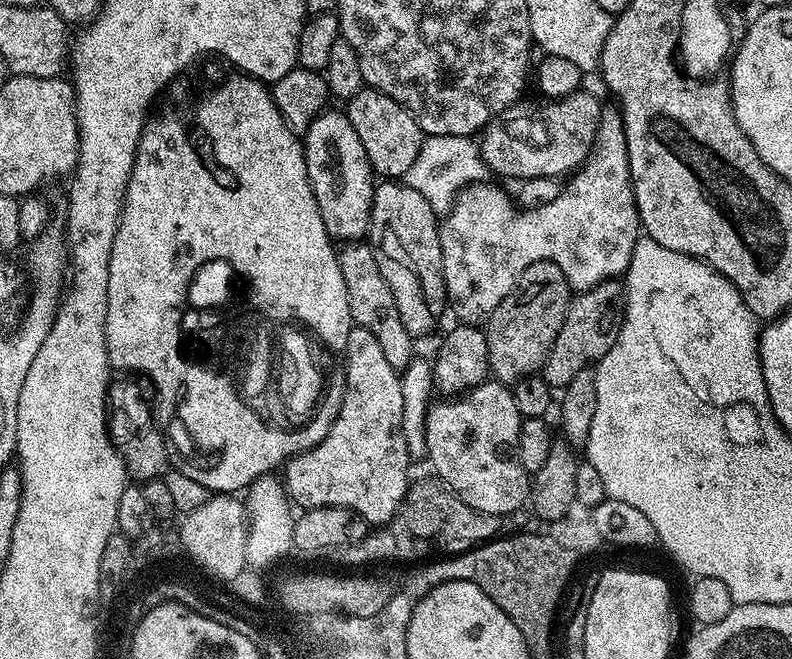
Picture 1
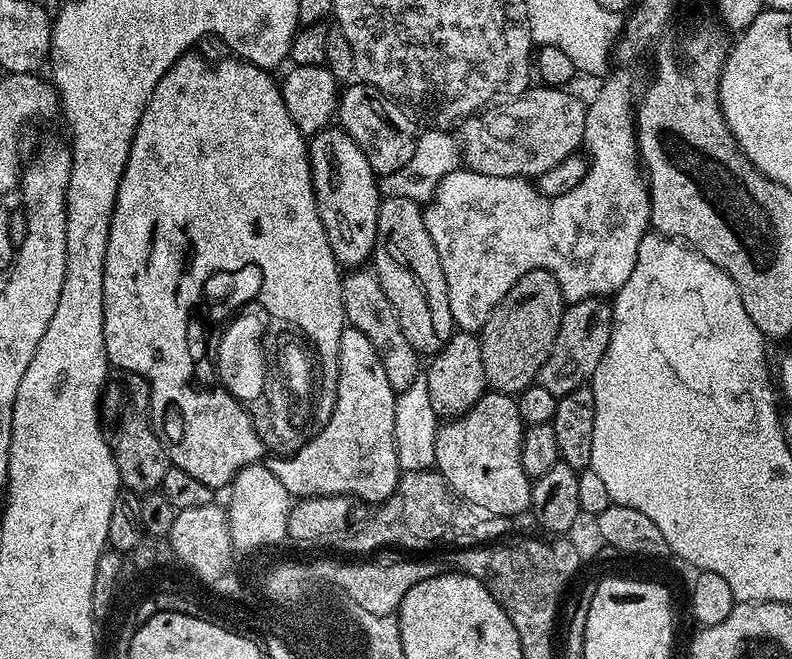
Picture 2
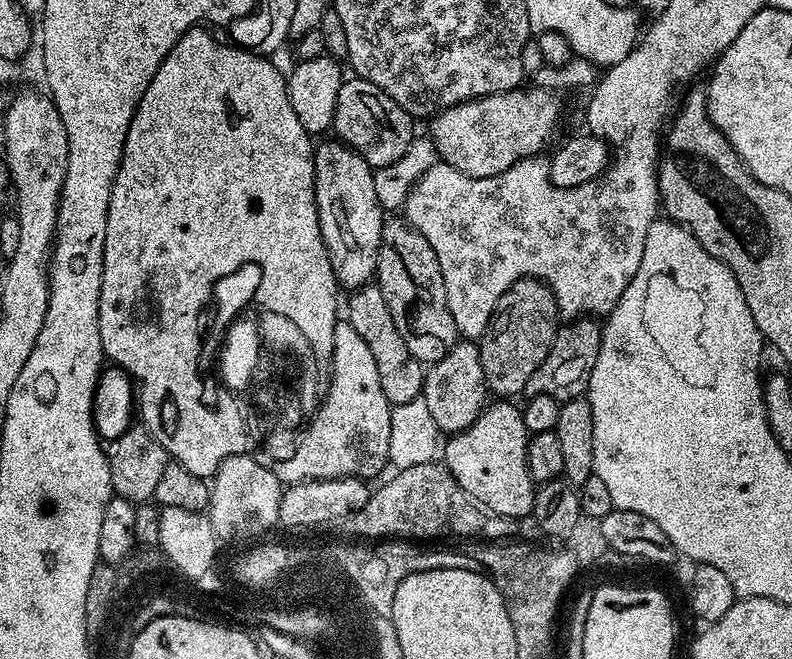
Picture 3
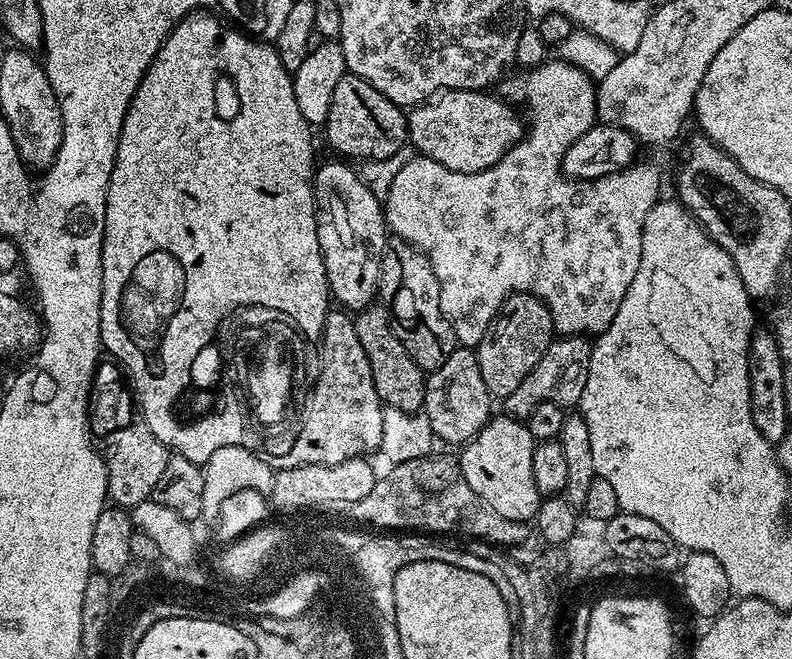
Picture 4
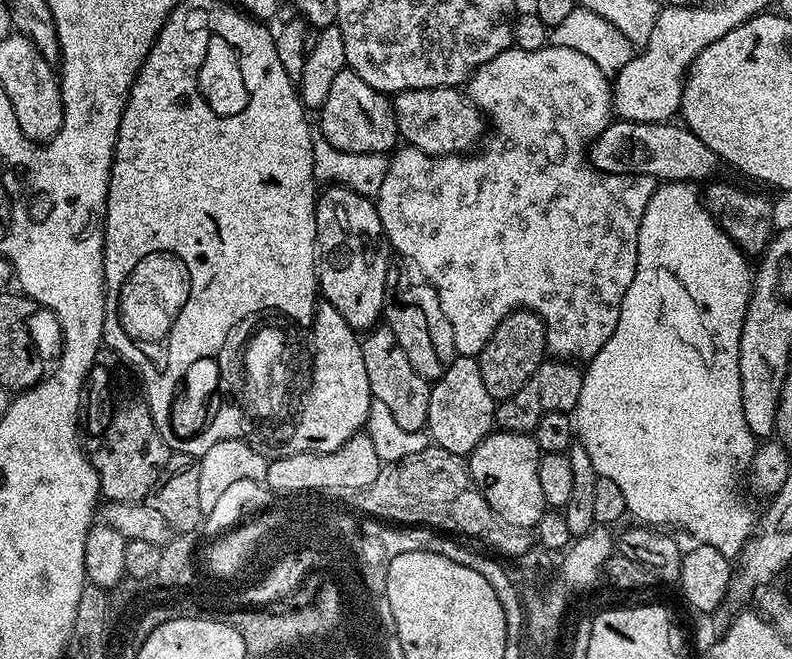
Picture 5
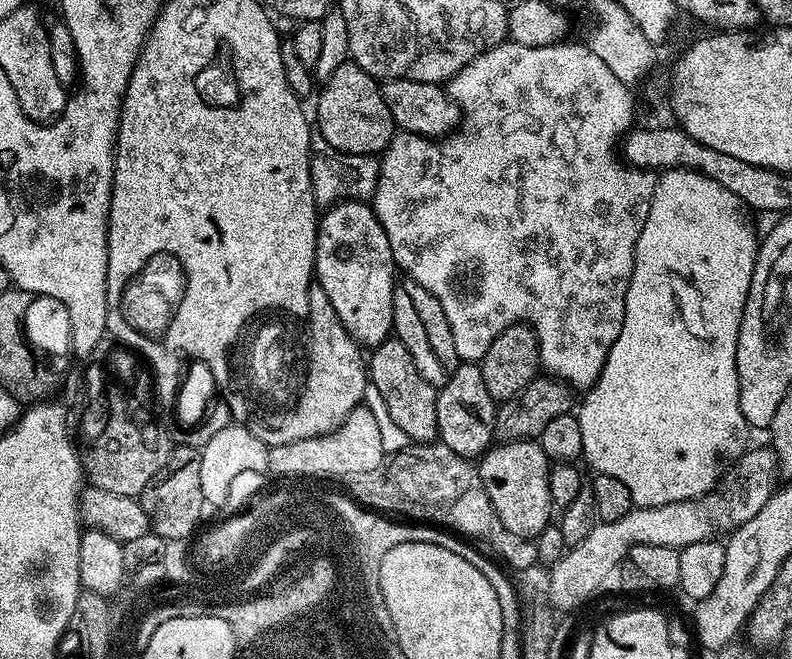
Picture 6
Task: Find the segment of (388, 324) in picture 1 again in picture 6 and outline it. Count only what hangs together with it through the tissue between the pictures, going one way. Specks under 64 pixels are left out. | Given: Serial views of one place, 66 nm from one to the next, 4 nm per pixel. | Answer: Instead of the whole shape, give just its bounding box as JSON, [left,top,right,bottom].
[366,338,438,444]

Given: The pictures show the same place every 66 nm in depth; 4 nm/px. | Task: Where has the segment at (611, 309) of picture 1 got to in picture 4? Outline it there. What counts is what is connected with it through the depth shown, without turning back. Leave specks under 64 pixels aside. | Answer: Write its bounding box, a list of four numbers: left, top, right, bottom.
[502,336,592,421]

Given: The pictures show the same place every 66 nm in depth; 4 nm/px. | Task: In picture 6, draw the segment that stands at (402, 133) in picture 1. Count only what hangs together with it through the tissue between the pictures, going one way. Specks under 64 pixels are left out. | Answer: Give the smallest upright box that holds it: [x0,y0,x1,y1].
[314,58,398,156]

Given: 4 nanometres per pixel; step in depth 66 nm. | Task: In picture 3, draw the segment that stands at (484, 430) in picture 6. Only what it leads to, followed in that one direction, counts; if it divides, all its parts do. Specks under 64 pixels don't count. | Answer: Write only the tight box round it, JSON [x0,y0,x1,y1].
[422,339,490,434]

